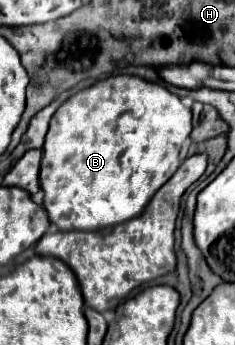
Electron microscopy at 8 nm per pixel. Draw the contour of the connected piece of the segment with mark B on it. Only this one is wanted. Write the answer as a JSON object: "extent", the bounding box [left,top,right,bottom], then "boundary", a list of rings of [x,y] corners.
{"extent":[40,75,190,231],"boundary":[[[118,75],[78,91],[58,107],[42,147],[40,185],[44,189],[44,209],[50,223],[62,231],[94,231],[138,217],[154,193],[180,167],[180,147],[190,131],[190,109],[164,85],[134,75]]]}

